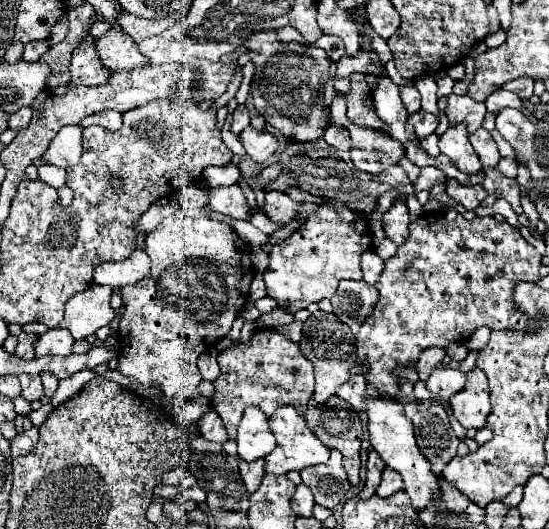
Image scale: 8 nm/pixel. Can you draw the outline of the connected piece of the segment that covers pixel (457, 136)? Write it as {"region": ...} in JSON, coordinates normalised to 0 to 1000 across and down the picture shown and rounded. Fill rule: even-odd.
{"region":[[[842,233],[820,236],[812,244],[812,251],[801,255],[798,278],[801,278],[801,289],[820,297],[842,327],[856,331],[856,327],[871,327],[878,319],[878,308],[852,267],[849,236],[842,236]]]}

